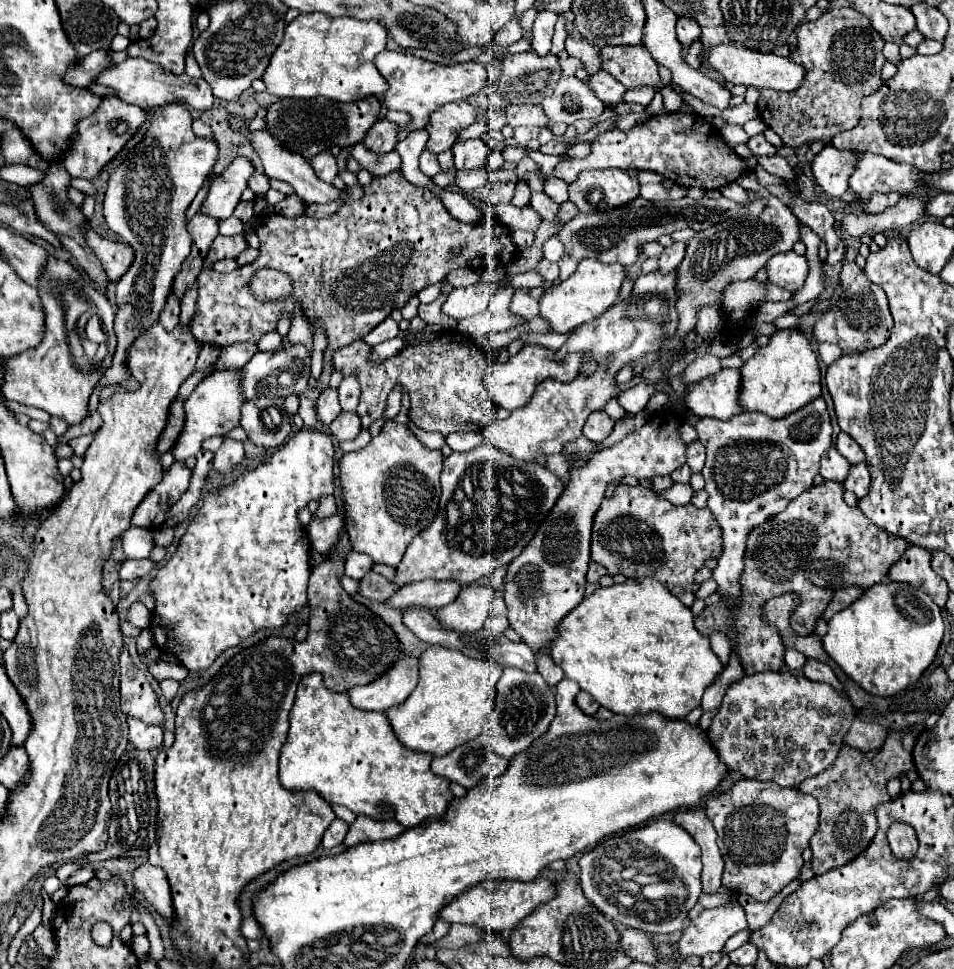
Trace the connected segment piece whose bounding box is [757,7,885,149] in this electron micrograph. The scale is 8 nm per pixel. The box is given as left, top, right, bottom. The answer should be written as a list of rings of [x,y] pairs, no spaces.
[[[851,7],[829,9],[817,21],[799,25],[797,47],[789,59],[805,69],[803,83],[791,93],[761,89],[757,101],[759,117],[793,149],[817,139],[829,141],[833,135],[853,129],[859,121],[861,99],[883,85],[881,67],[885,57],[881,49],[883,41],[879,33],[871,29],[867,17],[861,17]]]

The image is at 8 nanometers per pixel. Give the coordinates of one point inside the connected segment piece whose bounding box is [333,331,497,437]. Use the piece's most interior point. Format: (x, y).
(446, 384)

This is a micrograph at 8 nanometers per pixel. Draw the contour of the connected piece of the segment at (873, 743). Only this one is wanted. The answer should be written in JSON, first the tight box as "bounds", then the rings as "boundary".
{"bounds":[845,721,887,751],"boundary":[[[853,721],[845,743],[851,747],[857,747],[861,751],[871,751],[871,749],[881,749],[887,739],[887,729],[881,727],[879,723],[863,723],[863,721]]]}

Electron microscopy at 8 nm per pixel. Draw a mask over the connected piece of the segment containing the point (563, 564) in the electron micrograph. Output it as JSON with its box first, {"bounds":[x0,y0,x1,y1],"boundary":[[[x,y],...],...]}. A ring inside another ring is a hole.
{"bounds":[503,413,687,687],"boundary":[[[675,413],[655,415],[641,429],[629,433],[613,447],[597,451],[585,467],[573,469],[567,479],[565,493],[561,493],[557,507],[553,507],[549,517],[545,517],[537,537],[533,537],[521,555],[507,567],[503,599],[509,611],[509,625],[521,637],[521,641],[529,645],[537,661],[537,671],[545,677],[545,681],[549,681],[551,687],[555,687],[565,675],[563,669],[551,659],[551,653],[543,653],[541,649],[551,647],[551,643],[557,639],[557,625],[561,619],[583,601],[593,513],[597,511],[599,501],[605,497],[607,485],[611,481],[623,479],[625,475],[633,475],[637,479],[669,475],[673,469],[685,463],[687,443],[683,443],[679,437],[679,423],[681,421],[675,417]]]}

